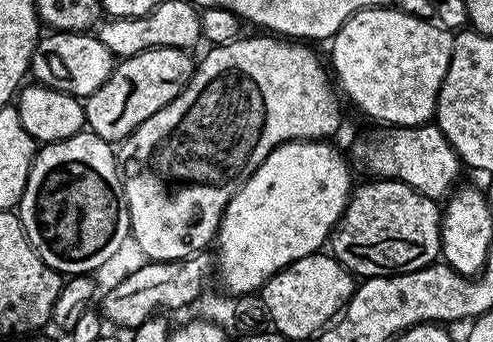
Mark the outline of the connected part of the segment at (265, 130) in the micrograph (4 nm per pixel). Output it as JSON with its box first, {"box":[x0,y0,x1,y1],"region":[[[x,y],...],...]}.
{"box":[116,36,342,262],"region":[[[238,36],[227,44],[206,49],[205,59],[202,62],[200,59],[199,65],[193,71],[193,78],[185,85],[183,92],[179,92],[179,96],[171,100],[171,104],[159,108],[155,116],[147,116],[147,120],[143,120],[143,124],[139,124],[139,128],[135,128],[135,132],[128,134],[116,147],[117,165],[121,172],[121,183],[125,189],[125,202],[129,206],[129,233],[139,242],[146,259],[150,262],[174,262],[180,258],[192,258],[194,254],[202,253],[208,247],[205,245],[208,242],[210,245],[216,239],[217,229],[221,226],[221,217],[231,196],[235,196],[237,189],[253,175],[255,168],[259,168],[259,164],[263,164],[263,160],[267,160],[272,150],[282,146],[284,142],[332,139],[332,134],[341,126],[342,99],[331,81],[326,63],[324,66],[317,59],[316,52],[308,50],[305,47],[308,45],[300,41],[282,40],[277,36],[261,37],[265,38]]]}

